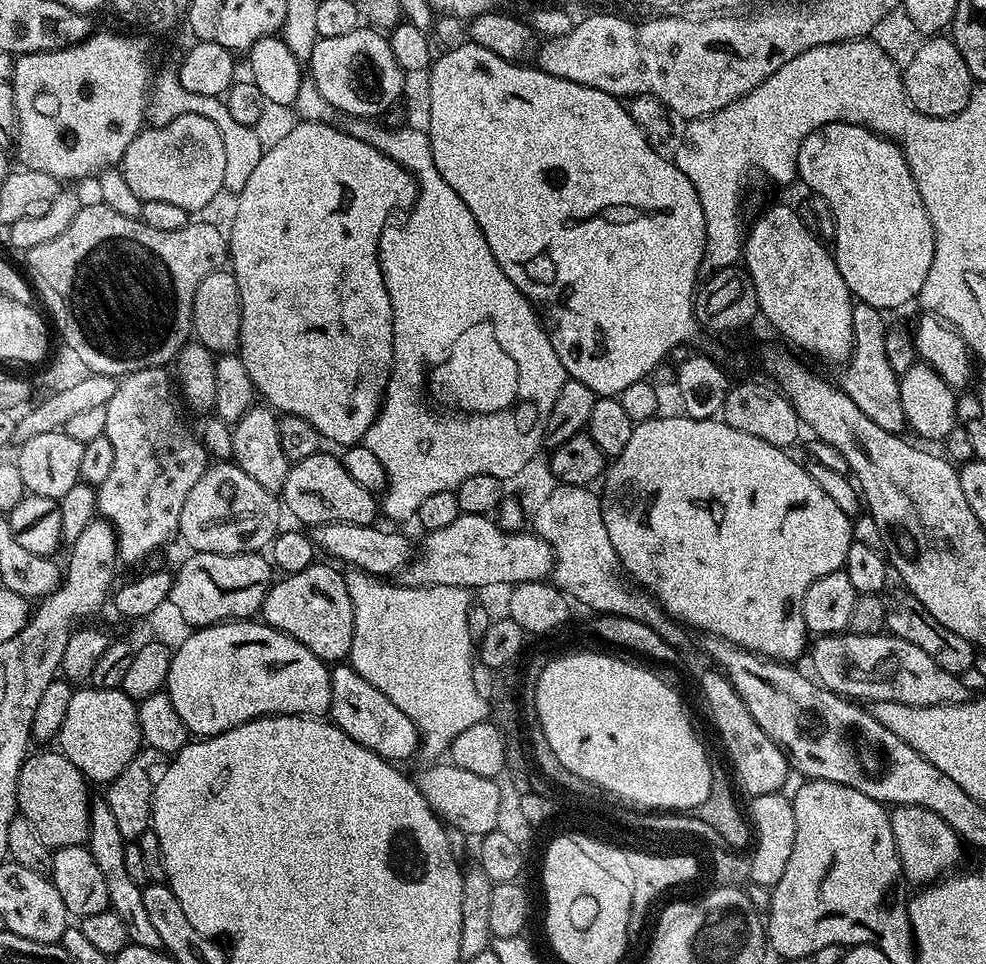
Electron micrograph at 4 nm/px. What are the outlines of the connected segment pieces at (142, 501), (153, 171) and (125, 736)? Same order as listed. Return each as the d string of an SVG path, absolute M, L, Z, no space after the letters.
M147 368L137 372L129 372L119 377L114 398L105 406L106 430L104 436L110 438L114 446L114 467L106 482L98 485L96 506L99 515L112 525L116 532L118 556L121 561L136 564L156 552L171 536L175 537L180 530L182 505L194 482L202 478L202 474L210 467L210 457L204 448L203 439L188 429L180 408L176 405L176 396L172 393L172 380L168 377L169 369Z
M193 112L175 116L164 126L145 126L126 146L122 161L126 186L143 202L171 202L182 206L189 214L196 214L216 195L221 195L226 174L226 146L218 126L210 118L202 118Z
M77 687L70 698L70 706L66 706L66 718L62 718L58 733L59 751L63 752L66 758L70 758L70 762L74 762L74 766L78 766L80 773L89 781L97 780L100 786L107 785L108 781L118 778L118 774L126 770L134 754L142 747L137 707L137 701L131 700L120 688Z

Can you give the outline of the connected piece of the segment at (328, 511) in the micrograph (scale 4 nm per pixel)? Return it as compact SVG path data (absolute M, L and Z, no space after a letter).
M321 450L289 467L282 489L282 504L309 526L321 523L325 517L351 524L371 524L377 519L376 512L378 516L378 500L372 496L375 496L373 489L356 482L344 469L344 461L339 455L331 456L327 450Z

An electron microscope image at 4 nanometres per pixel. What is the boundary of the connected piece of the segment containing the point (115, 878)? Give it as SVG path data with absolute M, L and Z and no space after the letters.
M104 798L93 799L91 805L90 830L88 831L86 847L90 850L94 862L98 862L98 870L102 870L102 878L106 878L106 894L111 911L118 913L122 922L126 922L131 943L160 948L158 930L154 930L154 926L150 923L150 917L146 914L146 906L142 906L141 885L132 877L130 870L126 870L124 850L126 842L118 830L117 822L114 814L110 811L108 801Z

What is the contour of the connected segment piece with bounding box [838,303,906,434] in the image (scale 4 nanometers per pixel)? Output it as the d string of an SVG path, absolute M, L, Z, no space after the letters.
M857 303L853 307L854 314L854 342L852 354L843 365L844 373L838 379L838 386L853 402L857 403L868 418L878 422L882 430L890 430L897 434L903 433L906 428L902 398L900 397L900 377L892 369L892 363L886 350L884 334L885 313L869 304Z

